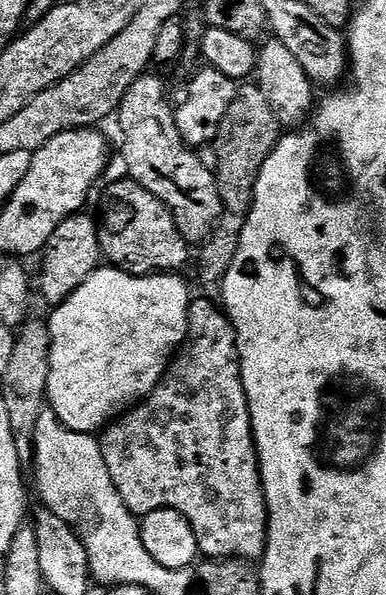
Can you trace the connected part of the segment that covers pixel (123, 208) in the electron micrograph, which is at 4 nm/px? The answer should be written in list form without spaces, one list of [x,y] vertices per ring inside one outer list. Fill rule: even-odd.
[[[122,177],[107,187],[103,212],[97,215],[99,248],[110,266],[130,275],[179,273],[187,263],[189,244],[177,229],[169,209],[149,189]]]

